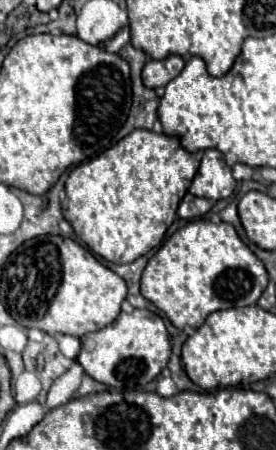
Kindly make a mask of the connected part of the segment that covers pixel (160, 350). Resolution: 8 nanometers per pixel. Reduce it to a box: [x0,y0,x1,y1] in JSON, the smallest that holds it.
[77,310,171,390]

